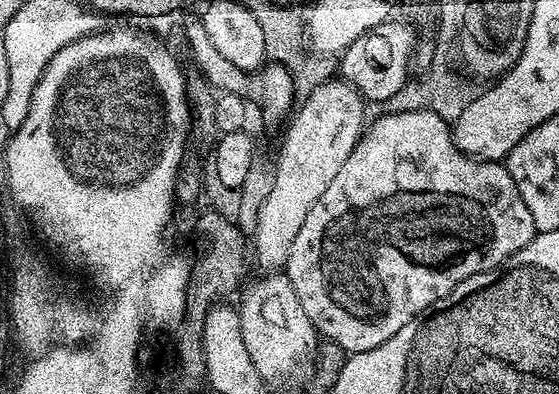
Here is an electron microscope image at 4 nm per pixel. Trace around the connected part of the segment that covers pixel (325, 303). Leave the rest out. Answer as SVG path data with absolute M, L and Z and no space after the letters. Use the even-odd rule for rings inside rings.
M417 108L414 112L380 116L369 123L352 154L348 154L344 166L340 166L336 178L332 178L328 190L324 190L316 206L308 210L308 218L304 218L304 226L300 226L296 233L292 250L288 250L284 275L292 282L292 290L296 290L296 298L300 298L300 306L304 306L304 314L308 314L308 318L314 323L319 337L325 338L331 344L337 344L346 354L367 352L388 342L388 338L392 338L392 334L398 333L403 326L408 326L412 318L435 307L456 285L464 282L464 278L501 268L508 257L524 250L524 246L528 246L535 235L532 214L528 214L528 206L524 206L524 198L520 198L520 190L516 190L516 182L512 182L512 174L508 174L505 163L465 156L454 145L454 134L448 121L427 108Z

